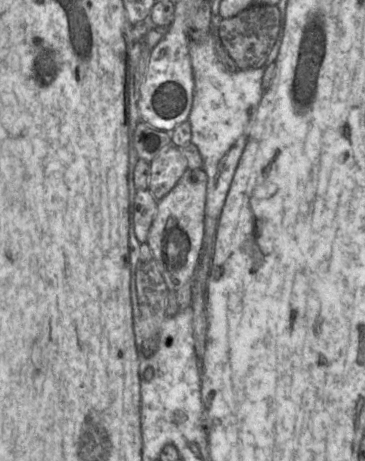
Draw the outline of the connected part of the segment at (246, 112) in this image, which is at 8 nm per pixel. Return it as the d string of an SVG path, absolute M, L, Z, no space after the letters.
M280 22L276 42L261 67L227 72L216 53L216 36L210 33L206 39L189 42L189 53L194 76L194 98L189 115L191 143L203 158L202 169L207 174L207 196L205 203L204 241L209 257L209 272L216 257L213 240L217 238L217 223L221 216L236 169L248 139L251 120L263 97L262 77L268 65L276 61L283 40Z

